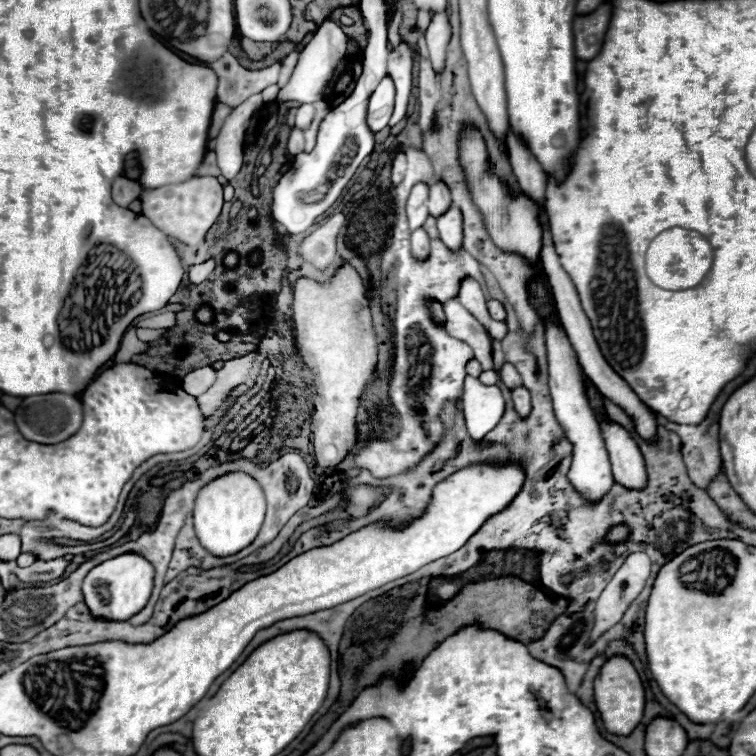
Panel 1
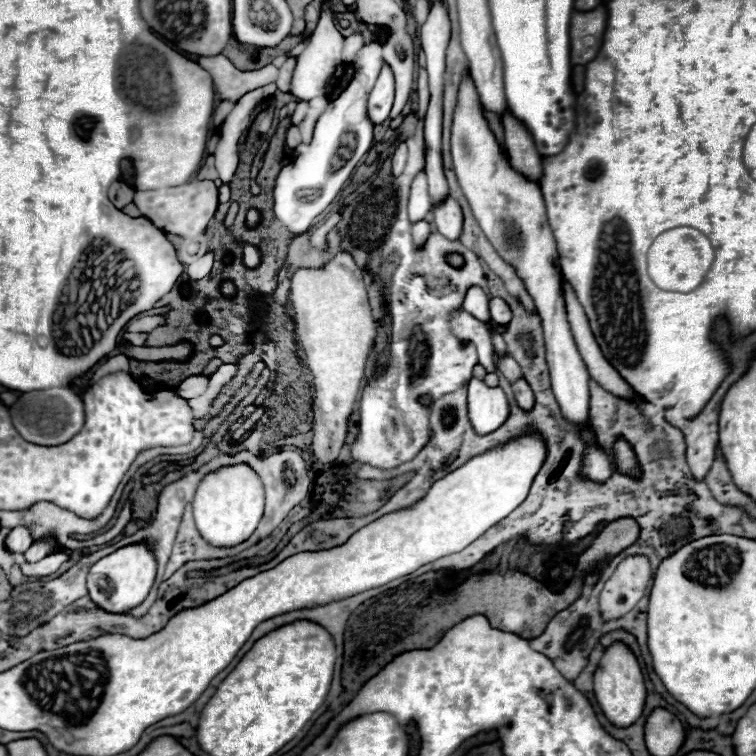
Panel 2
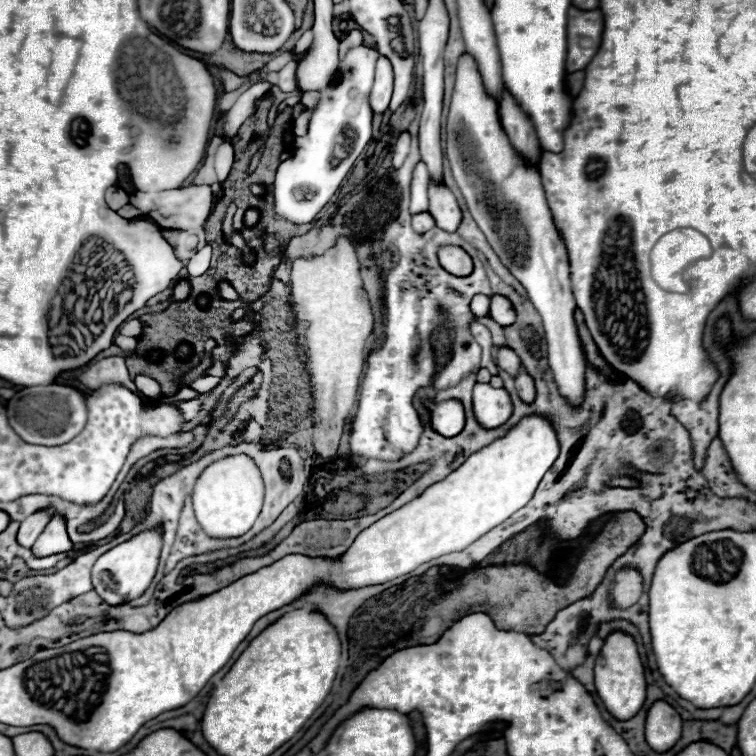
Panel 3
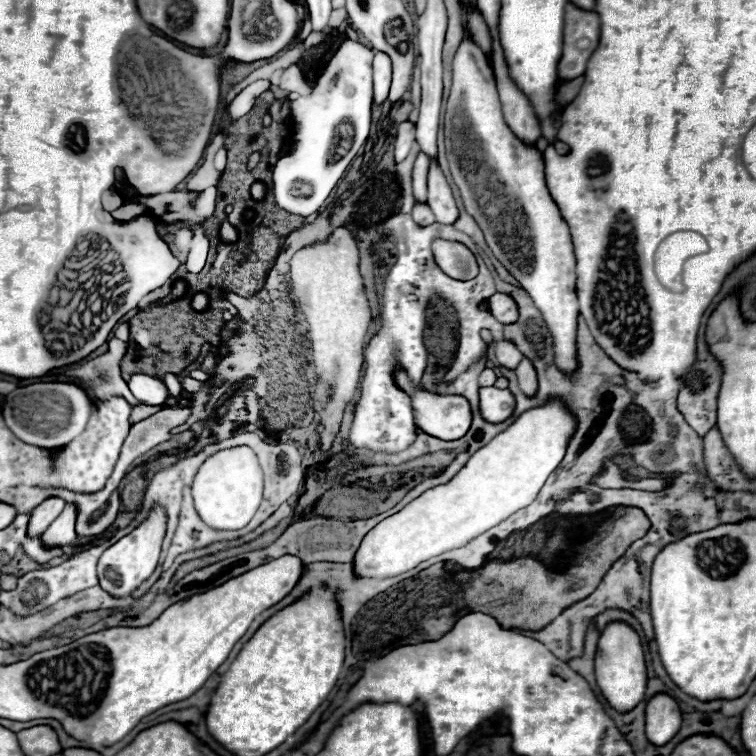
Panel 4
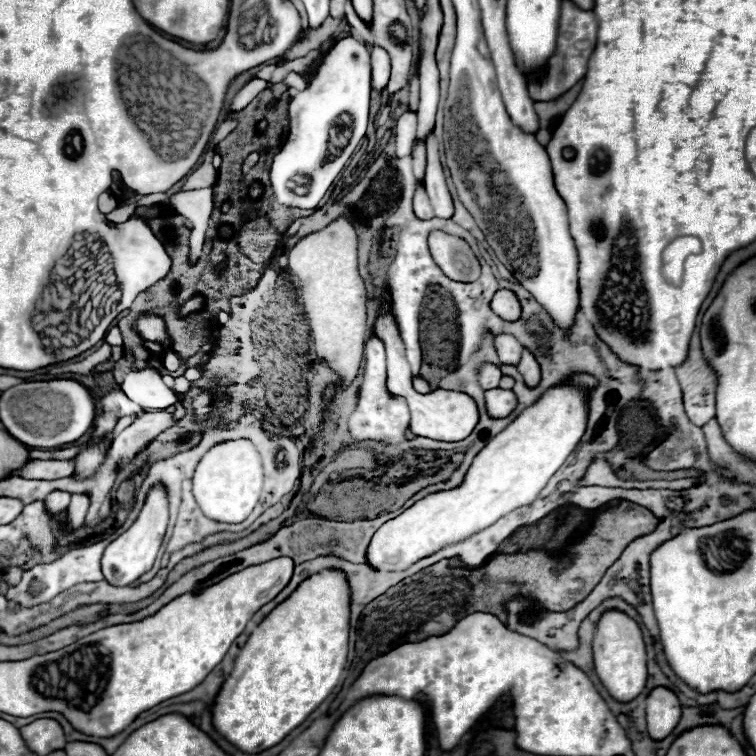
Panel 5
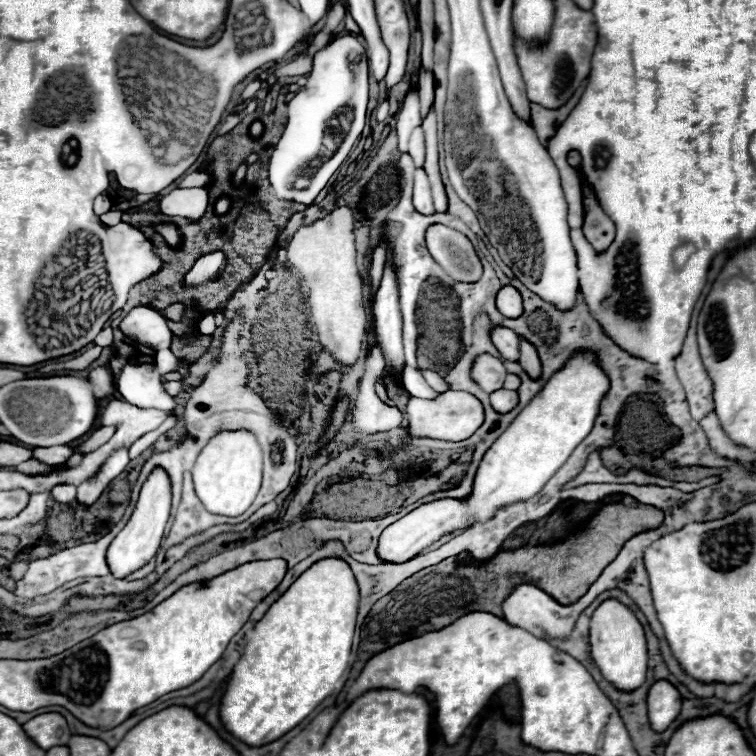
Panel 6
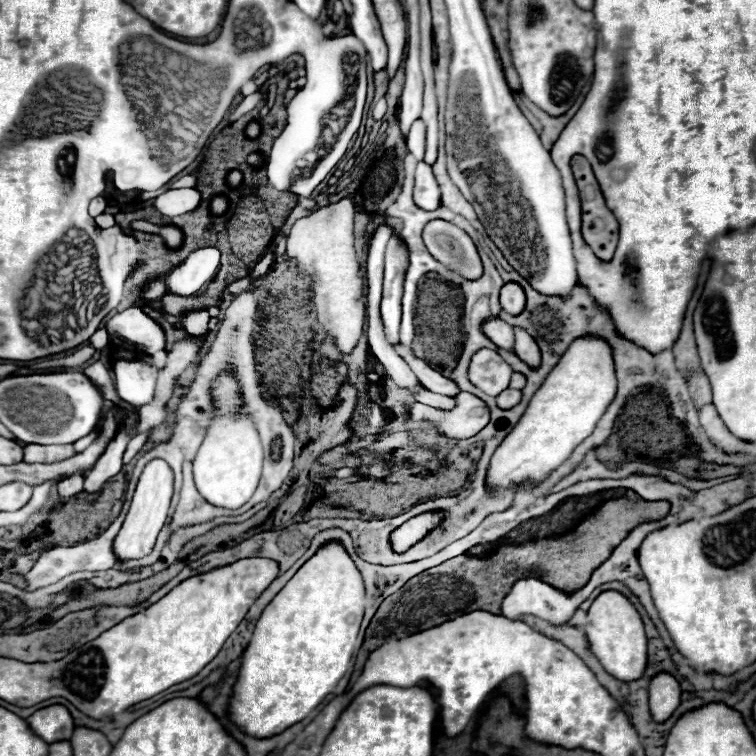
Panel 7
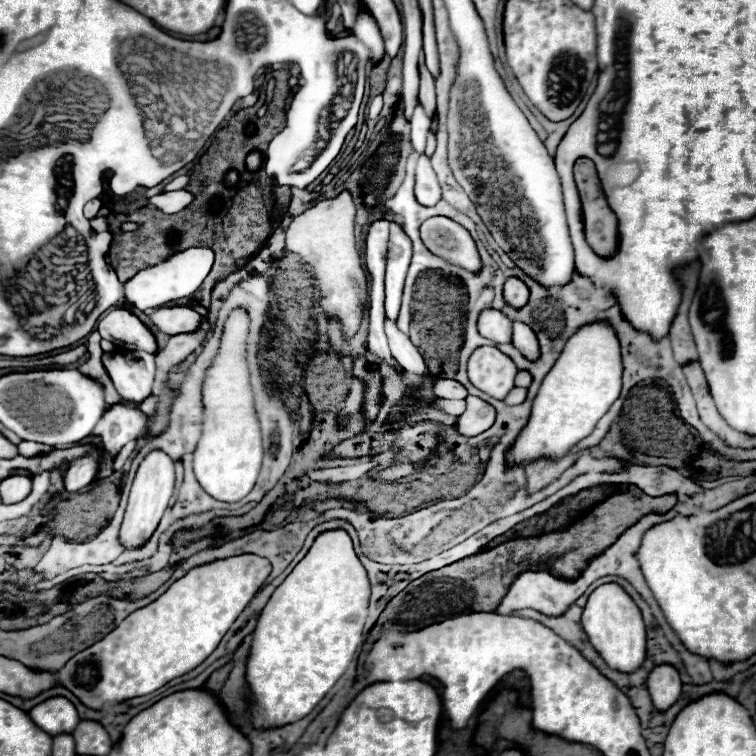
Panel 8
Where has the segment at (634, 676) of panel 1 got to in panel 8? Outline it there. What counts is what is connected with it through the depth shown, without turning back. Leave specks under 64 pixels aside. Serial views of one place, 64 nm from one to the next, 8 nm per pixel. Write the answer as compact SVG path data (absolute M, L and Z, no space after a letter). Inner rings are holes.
M616 582L600 584L590 596L582 610L582 628L586 630L592 646L604 658L610 668L632 672L644 662L646 654L646 628L642 622L642 614L628 592Z

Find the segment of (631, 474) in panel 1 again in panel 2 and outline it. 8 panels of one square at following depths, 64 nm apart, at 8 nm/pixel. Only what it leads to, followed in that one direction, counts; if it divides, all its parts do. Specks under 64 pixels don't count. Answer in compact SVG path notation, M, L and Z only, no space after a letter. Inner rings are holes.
M618 440L616 446L614 446L614 450L616 450L616 462L618 462L620 470L622 470L622 472L628 472L628 474L636 474L636 472L638 472L636 456L634 456L632 448L628 446L628 442Z

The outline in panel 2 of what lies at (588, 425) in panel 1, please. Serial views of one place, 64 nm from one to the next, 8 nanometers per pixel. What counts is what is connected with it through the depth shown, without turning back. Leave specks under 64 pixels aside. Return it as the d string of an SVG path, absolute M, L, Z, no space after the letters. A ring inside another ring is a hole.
M470 70L464 72L458 88L458 102L452 118L450 154L456 180L472 208L476 222L480 224L482 232L488 236L500 258L506 264L512 264L512 268L516 268L516 274L520 276L520 280L524 280L524 286L528 288L528 294L536 304L536 312L542 320L546 338L546 362L550 368L550 382L564 418L568 418L570 422L586 422L590 376L586 372L586 364L580 352L576 350L576 342L566 318L566 300L562 294L562 266L556 240L548 224L542 190L540 184L524 180L524 176L520 176L510 166L508 158L502 154L500 144L484 116L484 106L480 104L474 80L470 78ZM594 446L586 452L584 468L582 468L582 470L584 470L590 478L594 478L594 480L606 480L606 478L610 478L610 474L612 474L610 462L608 462L606 454L604 454L602 450L594 448Z

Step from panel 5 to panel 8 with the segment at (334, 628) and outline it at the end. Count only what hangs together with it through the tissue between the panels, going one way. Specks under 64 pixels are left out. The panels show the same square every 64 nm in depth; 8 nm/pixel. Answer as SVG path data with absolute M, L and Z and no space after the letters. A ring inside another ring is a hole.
M326 530L322 534L316 536L314 544L310 546L310 550L306 552L306 556L294 566L294 570L286 576L286 580L274 590L274 594L270 596L268 604L264 606L264 610L260 612L260 618L258 618L258 624L256 624L256 630L254 630L254 638L252 638L252 648L250 648L250 658L248 658L248 664L246 664L246 680L250 684L250 692L252 692L252 712L250 712L250 718L254 720L254 724L258 728L272 728L272 726L284 726L284 724L290 724L290 722L296 722L300 718L304 718L306 714L312 712L312 708L330 692L330 688L342 678L342 674L348 670L358 646L362 646L364 642L364 622L368 618L368 602L370 602L370 580L368 580L368 574L366 570L362 568L362 562L360 558L356 556L354 552L354 544L352 544L352 538L348 536L346 530Z

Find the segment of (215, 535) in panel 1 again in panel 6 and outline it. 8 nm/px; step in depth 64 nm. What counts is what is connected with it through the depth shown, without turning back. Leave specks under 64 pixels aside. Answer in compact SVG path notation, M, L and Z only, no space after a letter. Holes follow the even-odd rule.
M224 430L210 438L192 468L194 490L202 504L224 516L242 514L256 498L262 484L262 448L248 430Z

